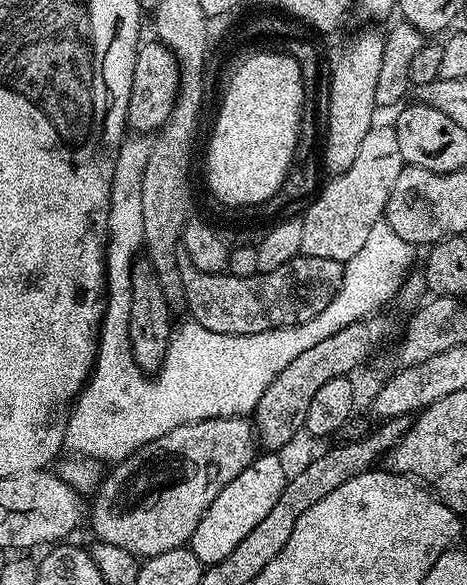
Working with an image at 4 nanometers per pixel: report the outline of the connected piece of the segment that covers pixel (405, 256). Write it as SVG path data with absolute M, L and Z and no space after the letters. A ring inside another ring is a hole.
M124 139L113 166L105 252L107 278L103 320L99 324L99 349L95 351L91 374L71 406L63 435L64 445L72 448L76 457L97 460L107 466L129 459L139 448L169 434L169 430L177 430L177 426L226 416L250 417L257 402L261 402L261 394L269 390L269 382L273 382L273 378L277 378L293 358L305 354L305 350L313 350L317 342L337 334L337 330L345 330L345 326L386 309L383 307L398 297L399 287L413 268L413 245L399 237L386 219L378 220L373 230L369 230L365 246L344 263L341 290L337 290L333 302L329 302L317 318L309 318L309 322L301 322L295 328L240 336L217 334L205 330L205 326L196 320L184 319L184 324L172 331L165 362L152 378L137 366L129 340L133 302L131 271L137 257L144 251L141 178L145 178L150 149L150 139Z

